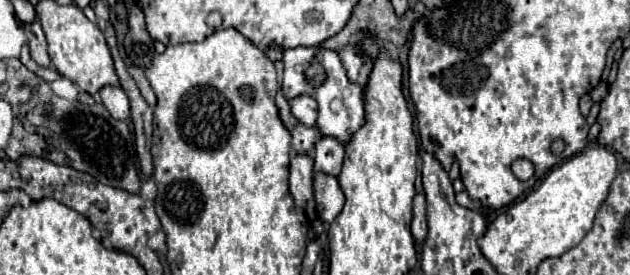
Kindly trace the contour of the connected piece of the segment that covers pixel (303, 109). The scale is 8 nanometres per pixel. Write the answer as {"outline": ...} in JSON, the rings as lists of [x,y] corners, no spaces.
{"outline":[[[299,95],[289,99],[291,105],[291,113],[307,127],[315,127],[317,121],[317,101],[309,95]]]}

